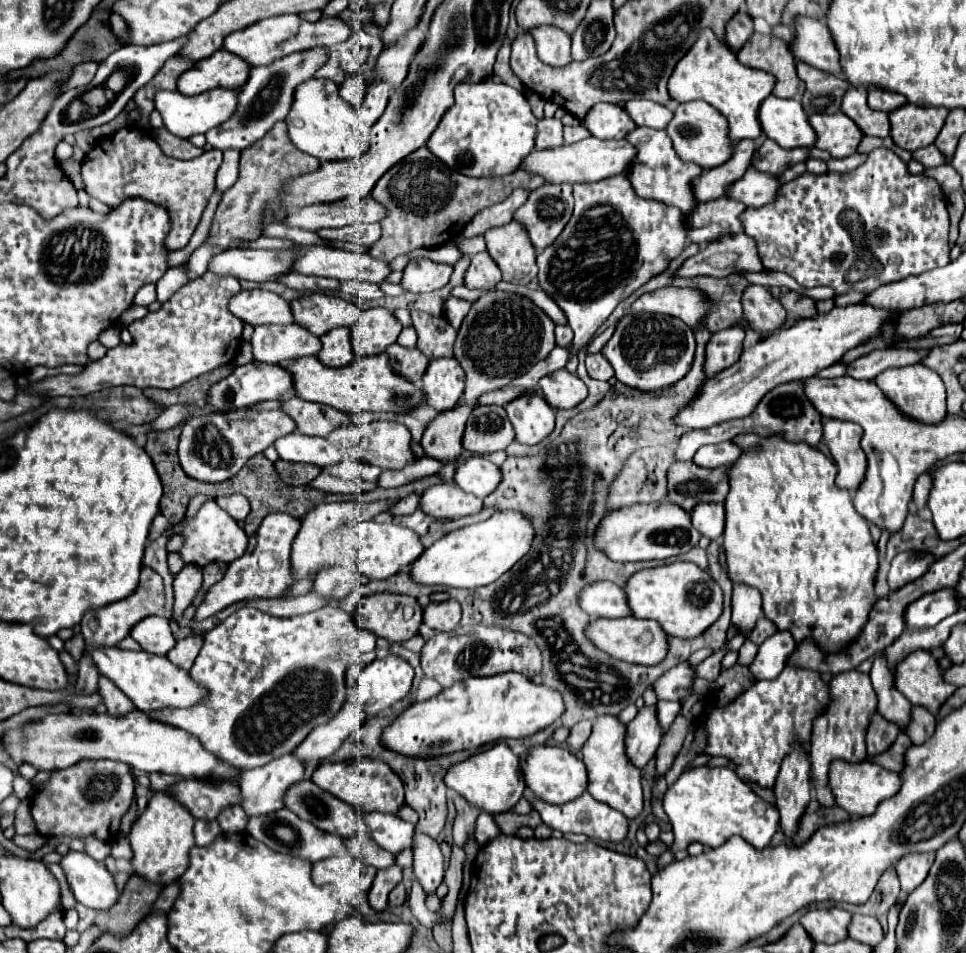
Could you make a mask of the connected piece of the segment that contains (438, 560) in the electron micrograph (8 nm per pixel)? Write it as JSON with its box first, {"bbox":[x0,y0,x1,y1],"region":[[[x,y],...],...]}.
{"bbox":[411,511,535,589],"region":[[[501,511],[487,521],[467,525],[437,539],[411,565],[411,575],[423,585],[447,585],[461,589],[475,589],[497,581],[517,561],[521,561],[535,539],[533,521],[521,511]]]}

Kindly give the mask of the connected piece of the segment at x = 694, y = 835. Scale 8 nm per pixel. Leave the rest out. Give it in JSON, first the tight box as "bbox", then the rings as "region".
{"bbox":[663,767,779,854],"region":[[[697,767],[679,777],[679,781],[669,787],[663,799],[665,813],[669,815],[675,841],[670,851],[675,854],[686,850],[691,843],[701,843],[707,847],[721,847],[729,837],[739,835],[755,849],[765,849],[779,829],[777,807],[765,803],[749,785],[741,783],[733,769],[717,767]]]}

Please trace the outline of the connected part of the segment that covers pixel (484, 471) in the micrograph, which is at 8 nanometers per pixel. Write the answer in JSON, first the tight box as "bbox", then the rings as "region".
{"bbox":[455,457,503,497],"region":[[[471,457],[467,459],[455,475],[455,483],[467,491],[473,493],[475,497],[487,497],[491,495],[499,483],[503,481],[503,473],[499,465],[493,465],[491,461],[483,457]]]}

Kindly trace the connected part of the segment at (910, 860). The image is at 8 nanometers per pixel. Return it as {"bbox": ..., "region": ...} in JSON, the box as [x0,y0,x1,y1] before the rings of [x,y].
{"bbox":[897,853,935,895],"region":[[[911,853],[899,859],[897,863],[897,875],[901,879],[901,891],[903,895],[909,895],[915,887],[923,883],[927,877],[931,865],[935,861],[935,853]]]}

